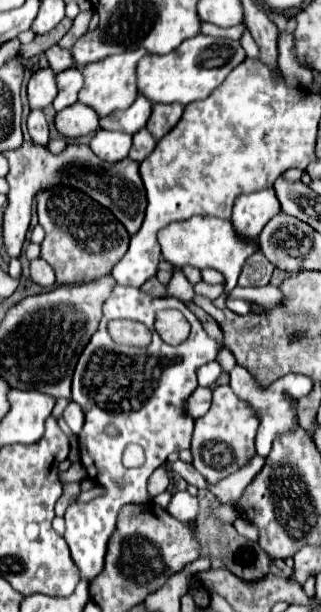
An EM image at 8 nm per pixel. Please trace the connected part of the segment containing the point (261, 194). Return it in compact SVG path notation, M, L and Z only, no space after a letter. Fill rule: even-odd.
M273 189L255 191L249 195L239 195L233 205L233 229L241 239L255 241L265 227L265 223L281 211Z

